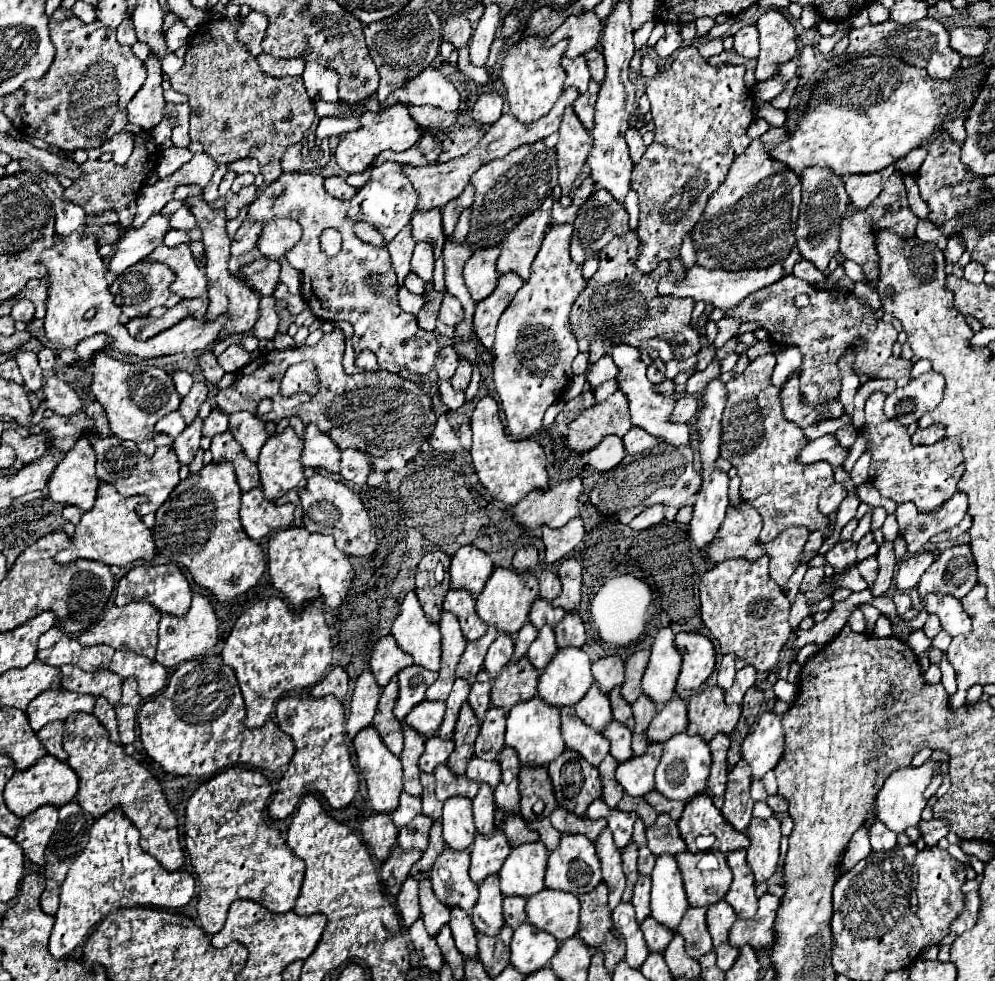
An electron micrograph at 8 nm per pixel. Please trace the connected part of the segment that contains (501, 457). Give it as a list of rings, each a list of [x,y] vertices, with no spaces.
[[[483,396],[471,416],[473,430],[473,446],[471,458],[475,472],[481,484],[489,490],[489,494],[505,504],[517,504],[535,488],[547,488],[547,470],[545,470],[545,452],[539,442],[533,438],[525,440],[509,440],[503,430],[503,422],[499,418],[499,406],[491,396]]]

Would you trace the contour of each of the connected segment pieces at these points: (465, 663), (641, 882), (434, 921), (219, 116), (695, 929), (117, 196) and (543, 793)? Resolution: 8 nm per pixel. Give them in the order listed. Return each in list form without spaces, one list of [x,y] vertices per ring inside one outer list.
[[[489,626],[487,632],[483,634],[483,638],[475,640],[475,642],[467,642],[467,648],[459,660],[459,666],[457,666],[457,676],[459,678],[469,678],[473,680],[475,674],[483,668],[483,658],[487,654],[487,648],[489,644],[497,638],[497,628],[495,626]]]
[[[639,874],[637,884],[635,884],[635,892],[631,898],[631,904],[635,906],[639,922],[643,922],[651,914],[651,910],[649,910],[649,888],[651,888],[651,878]]]
[[[429,878],[419,880],[419,902],[421,902],[421,916],[427,932],[431,936],[437,936],[439,928],[449,922],[449,908],[435,898]]]
[[[237,16],[235,22],[229,18],[205,22],[187,46],[183,68],[175,72],[169,82],[177,92],[189,98],[191,140],[201,142],[217,164],[257,158],[261,174],[267,182],[273,182],[281,174],[281,156],[285,148],[301,142],[311,128],[315,106],[301,78],[269,76],[259,68],[257,58],[237,40],[241,26],[243,16]]]
[[[691,906],[677,930],[685,938],[687,954],[691,958],[699,958],[713,948],[713,942],[705,924],[705,912],[707,912],[707,906]]]
[[[147,130],[135,132],[133,154],[129,156],[125,166],[115,164],[113,160],[109,160],[109,162],[87,160],[87,162],[79,164],[81,178],[73,180],[73,184],[69,188],[65,188],[63,196],[67,202],[79,204],[87,214],[103,214],[105,210],[115,210],[121,220],[119,226],[129,228],[133,222],[133,216],[135,216],[135,200],[137,200],[139,188],[143,186],[143,182],[147,180],[147,176],[155,168],[157,158],[159,158],[159,148],[157,148],[151,132],[147,132]]]
[[[527,766],[519,768],[519,794],[521,794],[521,816],[525,820],[533,820],[533,804],[537,800],[545,802],[545,816],[551,814],[551,810],[557,806],[555,792],[551,786],[551,778],[545,768],[539,766],[539,770],[527,770]]]

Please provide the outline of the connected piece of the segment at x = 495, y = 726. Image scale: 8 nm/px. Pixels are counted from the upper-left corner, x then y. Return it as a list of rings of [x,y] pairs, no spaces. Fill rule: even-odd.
[[[491,706],[481,722],[479,736],[475,740],[475,756],[483,760],[495,760],[503,750],[503,734],[505,734],[505,716],[507,712],[499,706]]]

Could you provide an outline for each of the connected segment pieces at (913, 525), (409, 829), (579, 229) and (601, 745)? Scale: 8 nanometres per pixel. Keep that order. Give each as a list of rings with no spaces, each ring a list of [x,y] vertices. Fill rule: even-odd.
[[[955,492],[939,510],[929,514],[919,514],[913,502],[899,504],[895,510],[895,518],[899,522],[901,536],[907,542],[909,554],[917,554],[923,546],[939,532],[957,526],[967,514],[967,496],[963,492]]]
[[[417,814],[403,830],[399,830],[399,846],[401,848],[427,848],[427,838],[429,838],[429,828],[433,824],[431,816]]]
[[[597,188],[591,194],[591,198],[577,212],[577,220],[573,224],[573,238],[571,238],[571,258],[577,264],[583,264],[589,254],[607,246],[611,238],[627,234],[627,232],[629,232],[629,216],[627,216],[627,210],[623,208],[623,204],[615,202],[615,198],[611,198],[609,190]]]
[[[573,708],[561,710],[561,734],[565,744],[577,750],[589,764],[599,766],[601,760],[609,754],[609,742],[597,730],[583,724]]]

